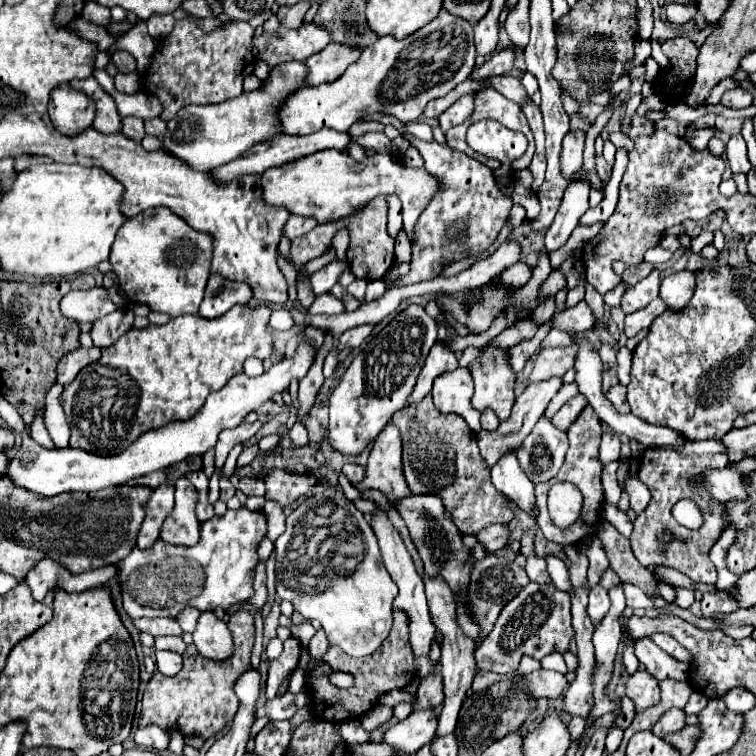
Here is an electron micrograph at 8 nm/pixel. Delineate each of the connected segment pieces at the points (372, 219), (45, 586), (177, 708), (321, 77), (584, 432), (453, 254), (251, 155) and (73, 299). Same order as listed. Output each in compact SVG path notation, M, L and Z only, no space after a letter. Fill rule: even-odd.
M384 195L376 197L368 207L364 207L360 211L360 215L356 217L348 217L344 219L344 227L350 231L350 243L348 243L348 265L350 271L354 273L354 277L364 279L364 281L374 281L374 279L382 279L394 263L394 241L392 237L388 237L386 231L386 213L388 213L388 201Z
M42 559L36 567L32 567L28 571L24 581L32 589L32 597L36 601L42 601L46 597L46 593L54 591L54 589L82 593L86 589L98 587L98 585L110 581L114 577L114 573L116 573L114 567L102 567L102 569L94 569L94 571L88 571L88 573L72 575L58 561Z
M238 609L230 615L228 629L232 629L234 637L234 655L228 661L216 663L204 659L194 645L188 645L184 651L184 667L176 677L166 677L160 671L154 671L150 677L144 697L142 697L142 711L140 711L140 727L144 725L158 725L164 731L172 727L182 735L200 733L204 739L216 737L236 715L240 701L236 701L234 685L236 677L250 669L250 651L254 645L254 615L248 609Z
M330 43L328 47L324 47L324 51L308 57L308 61L304 61L304 65L308 69L308 77L304 77L304 85L314 87L320 83L336 81L338 77L342 77L342 73L348 69L348 65L352 65L358 57L360 57L360 51L350 49L346 45Z
M586 407L580 417L572 423L572 427L568 429L568 441L570 441L570 447L568 447L568 453L566 453L566 459L564 459L564 465L562 469L556 473L556 477L552 479L552 483L538 483L536 485L536 503L538 503L538 527L540 531L544 533L544 537L548 541L554 541L554 543L570 543L570 545L576 545L580 539L588 537L590 533L596 531L596 523L600 519L600 505L604 501L604 491L602 491L602 483L600 483L600 473L602 473L602 463L598 459L598 445L600 445L600 437L602 437L602 423L600 419L596 417L596 413ZM562 481L568 481L568 483L574 483L580 491L582 491L582 497L584 497L584 503L582 503L582 515L580 515L580 521L576 521L574 525L566 527L566 529L560 529L560 527L554 527L552 525L552 519L548 519L548 509L546 509L546 497L548 497L548 489L554 485L554 483L562 483Z
M374 113L372 117L366 117L362 121L380 121L384 125L394 125L402 133L402 137L406 137L410 141L410 145L414 145L420 151L420 155L424 157L424 169L430 175L434 175L440 185L440 191L436 193L436 197L432 197L432 201L426 205L426 209L422 211L422 215L416 223L416 243L412 247L412 261L410 261L412 269L406 277L398 279L400 285L420 283L424 279L438 277L444 269L444 265L442 265L444 259L460 261L464 257L480 255L482 251L486 251L492 245L492 241L498 237L498 233L504 227L508 213L512 209L512 199L498 191L492 171L486 165L478 163L476 159L472 159L448 145L416 139L412 133L406 131L404 123L396 121L396 117L388 117L384 113ZM456 219L468 221L468 237L460 243L446 241L446 237L444 237L444 227L454 223Z
M320 129L320 131L316 131L312 135L304 135L304 137L298 137L298 135L290 137L290 135L280 133L276 137L270 137L268 141L262 141L260 145L252 145L252 149L248 149L248 153L244 153L236 161L230 161L226 165L220 165L220 167L212 169L212 173L216 173L216 181L232 181L232 177L242 177L242 175L260 175L270 167L280 167L288 161L294 161L294 159L304 157L304 155L312 155L320 149L338 149L338 151L342 151L348 143L350 143L350 135L334 131L334 129Z
M94 287L90 291L70 291L62 299L62 315L78 323L94 323L104 315L116 311L104 287Z

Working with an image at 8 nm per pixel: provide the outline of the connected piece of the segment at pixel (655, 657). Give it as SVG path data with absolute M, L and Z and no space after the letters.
M650 637L636 641L636 657L646 667L646 671L654 675L658 681L662 679L688 681L688 663L680 663L668 653L664 653L658 645L650 641Z

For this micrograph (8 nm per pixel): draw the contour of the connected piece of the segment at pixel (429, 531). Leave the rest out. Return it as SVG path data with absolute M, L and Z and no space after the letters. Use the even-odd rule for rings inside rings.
M410 495L396 505L400 517L406 521L410 537L424 561L424 569L428 575L440 575L446 579L452 591L458 591L466 605L466 587L470 583L470 567L472 559L468 559L470 549L462 545L462 533L456 529L452 519L444 515L442 499L436 495ZM468 559L468 561L466 561Z

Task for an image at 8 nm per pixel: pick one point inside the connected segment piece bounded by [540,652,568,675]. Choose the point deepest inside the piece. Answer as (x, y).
(555, 661)

